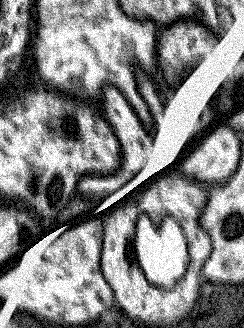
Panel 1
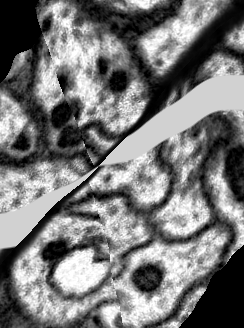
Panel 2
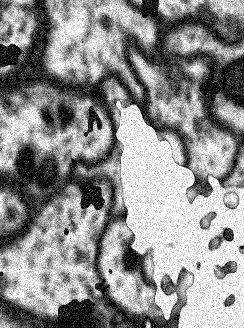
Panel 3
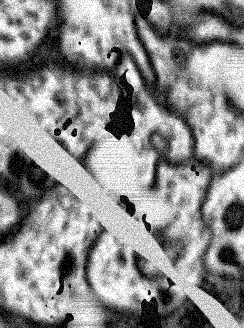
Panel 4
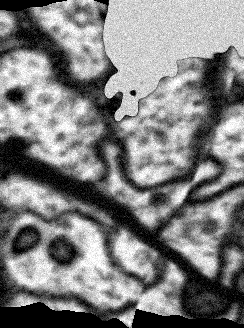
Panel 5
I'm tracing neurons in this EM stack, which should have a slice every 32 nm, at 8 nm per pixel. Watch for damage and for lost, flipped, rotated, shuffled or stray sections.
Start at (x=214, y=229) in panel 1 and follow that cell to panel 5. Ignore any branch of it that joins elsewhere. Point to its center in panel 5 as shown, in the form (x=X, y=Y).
(x=71, y=256)

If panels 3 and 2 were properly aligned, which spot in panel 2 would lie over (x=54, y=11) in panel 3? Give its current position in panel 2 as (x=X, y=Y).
(x=190, y=5)

